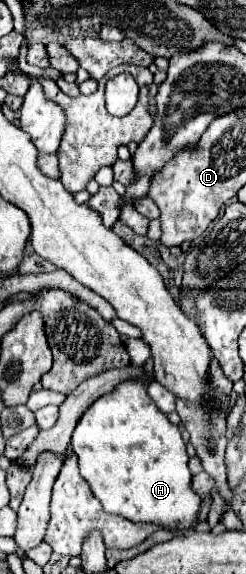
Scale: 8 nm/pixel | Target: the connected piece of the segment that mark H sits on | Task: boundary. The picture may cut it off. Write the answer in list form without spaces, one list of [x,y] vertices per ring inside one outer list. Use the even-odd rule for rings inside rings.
[[[140,376],[138,380],[124,380],[124,384],[118,384],[114,392],[98,398],[98,402],[80,416],[72,434],[72,448],[80,458],[80,476],[88,480],[94,496],[110,514],[124,516],[132,522],[154,522],[162,528],[192,528],[200,510],[200,498],[190,488],[192,474],[188,470],[186,444],[178,426],[158,410],[146,388],[144,378]]]

